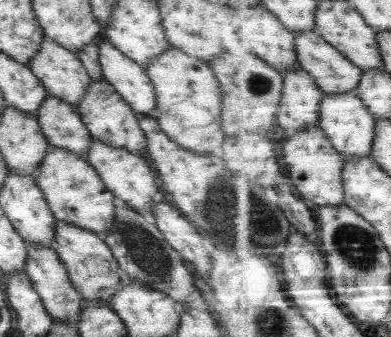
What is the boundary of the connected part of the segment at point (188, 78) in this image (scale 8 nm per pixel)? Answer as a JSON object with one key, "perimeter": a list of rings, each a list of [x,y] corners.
{"perimeter":[[[173,45],[146,65],[156,95],[154,117],[161,131],[180,147],[202,154],[221,153],[225,134],[221,127],[222,88],[213,69]]]}

